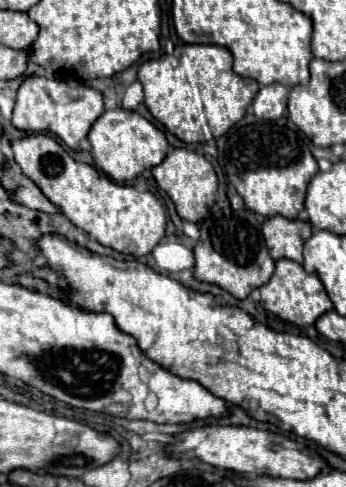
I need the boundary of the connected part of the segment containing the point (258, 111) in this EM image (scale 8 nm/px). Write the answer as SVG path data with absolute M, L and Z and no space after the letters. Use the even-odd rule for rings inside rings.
M279 83L261 87L253 99L255 117L263 121L275 121L283 117L287 111L287 95L289 95L289 89Z

